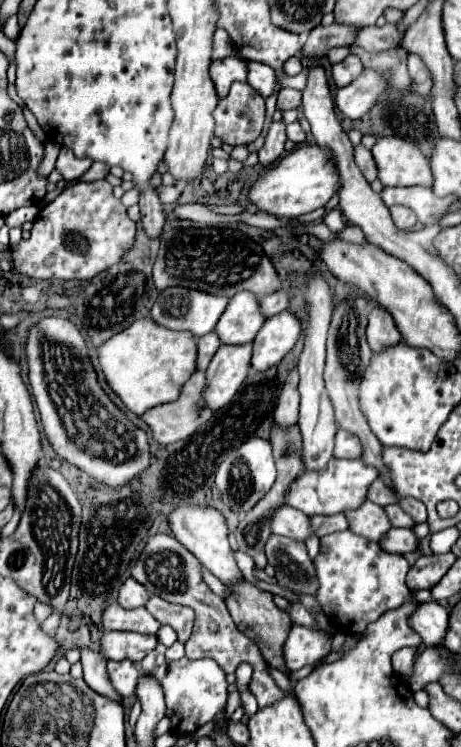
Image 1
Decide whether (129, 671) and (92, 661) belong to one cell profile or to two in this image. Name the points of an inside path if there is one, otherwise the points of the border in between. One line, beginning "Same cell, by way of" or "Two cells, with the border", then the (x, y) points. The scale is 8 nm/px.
Two cells, with the border (108, 661), (106, 669), (111, 684), (113, 685), (113, 688), (118, 692), (118, 695), (120, 697), (123, 697), (124, 699)

